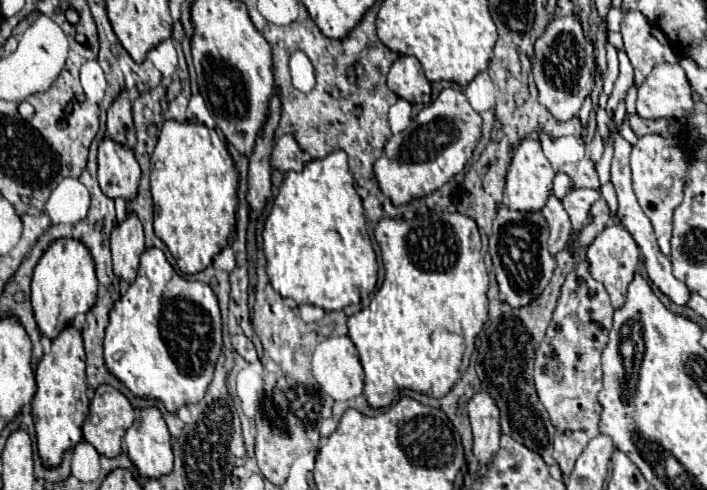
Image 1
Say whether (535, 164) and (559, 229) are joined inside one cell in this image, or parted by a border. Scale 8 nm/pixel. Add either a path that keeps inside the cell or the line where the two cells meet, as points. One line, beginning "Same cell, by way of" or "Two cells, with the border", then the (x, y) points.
Two cells, with the border (541, 211), (541, 209), (546, 205), (546, 202), (548, 201), (548, 196), (550, 195), (551, 191)

